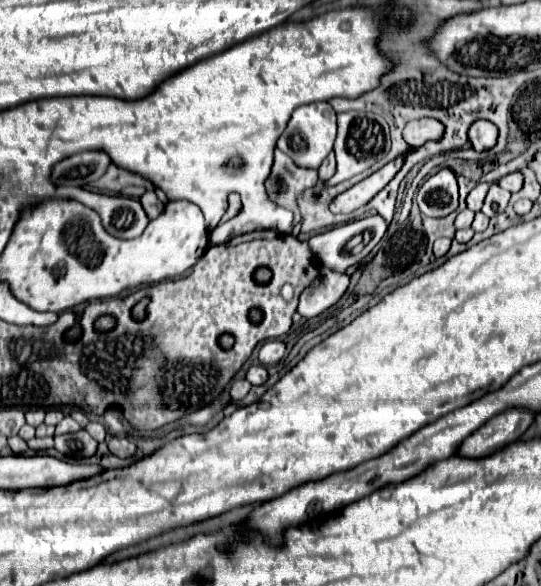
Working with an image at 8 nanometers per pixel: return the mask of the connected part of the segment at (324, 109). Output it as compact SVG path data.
M312 102L308 106L298 106L292 112L286 130L278 138L278 148L282 152L288 152L288 156L292 156L292 160L296 160L296 164L300 164L302 168L318 168L322 160L332 152L334 138L336 138L334 108L330 106L330 102Z

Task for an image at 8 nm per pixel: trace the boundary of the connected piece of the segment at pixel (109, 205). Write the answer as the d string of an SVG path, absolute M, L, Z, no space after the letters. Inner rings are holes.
M88 194L80 198L76 196L76 200L82 200L82 204L100 212L104 228L116 238L138 238L150 222L140 200L134 198Z

